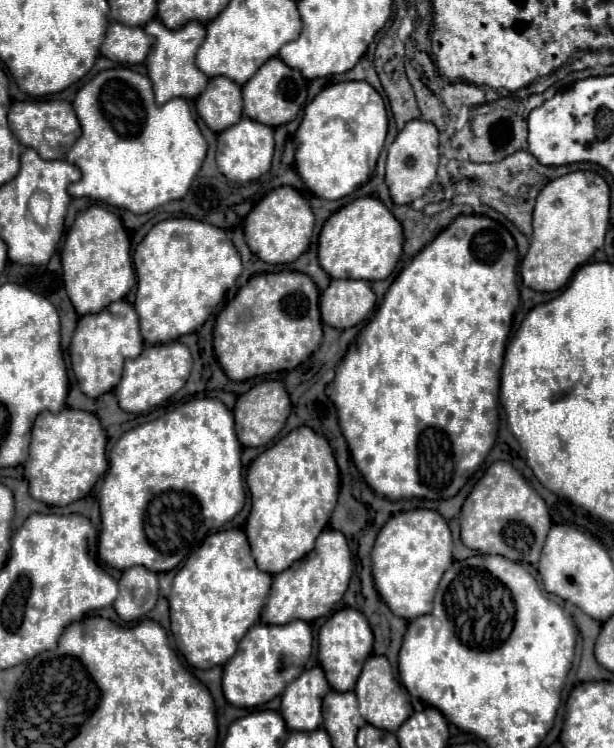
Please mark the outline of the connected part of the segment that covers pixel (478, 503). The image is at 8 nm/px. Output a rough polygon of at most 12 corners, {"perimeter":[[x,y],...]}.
{"perimeter":[[493,462],[461,508],[461,542],[537,564],[543,498]]}

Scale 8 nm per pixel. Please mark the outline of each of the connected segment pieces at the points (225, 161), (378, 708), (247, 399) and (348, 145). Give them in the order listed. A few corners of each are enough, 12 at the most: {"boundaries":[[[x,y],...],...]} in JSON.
{"boundaries":[[[241,118],[217,142],[217,166],[231,182],[271,168],[273,128]],[[369,656],[357,680],[359,714],[397,732],[411,704],[385,656]],[[281,382],[237,398],[243,446],[267,446],[285,426],[291,400]],[[367,82],[323,88],[293,138],[319,198],[365,184],[387,110]]]}

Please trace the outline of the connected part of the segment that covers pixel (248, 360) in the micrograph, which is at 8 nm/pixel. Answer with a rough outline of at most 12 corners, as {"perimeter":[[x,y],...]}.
{"perimeter":[[257,274],[217,316],[227,378],[297,368],[319,348],[307,274]]}

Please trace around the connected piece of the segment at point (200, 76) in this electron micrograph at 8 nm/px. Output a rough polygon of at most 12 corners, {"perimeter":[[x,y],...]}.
{"perimeter":[[145,24],[155,38],[147,58],[159,104],[197,98],[209,78],[195,66],[205,26],[169,30]]}

